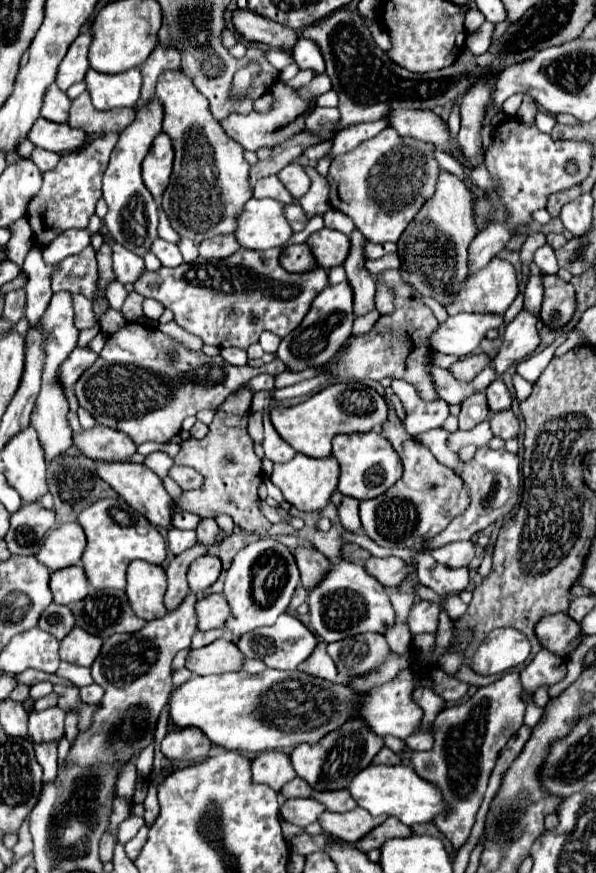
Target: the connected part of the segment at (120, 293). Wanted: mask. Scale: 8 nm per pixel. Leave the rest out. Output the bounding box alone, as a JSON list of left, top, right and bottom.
[105,280,127,310]

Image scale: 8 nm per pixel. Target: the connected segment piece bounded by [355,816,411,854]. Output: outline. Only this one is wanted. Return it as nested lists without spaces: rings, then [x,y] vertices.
[[[391,816],[383,824],[379,824],[375,830],[371,830],[371,834],[367,834],[367,838],[361,838],[355,846],[357,846],[357,850],[367,854],[369,850],[379,848],[389,838],[407,838],[407,836],[411,836],[411,828]]]

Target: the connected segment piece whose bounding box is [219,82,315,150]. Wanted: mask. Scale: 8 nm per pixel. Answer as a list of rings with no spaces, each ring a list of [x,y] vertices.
[[[279,82],[271,88],[271,92],[275,96],[275,106],[273,106],[273,110],[269,114],[259,114],[259,112],[251,112],[247,116],[243,116],[243,114],[231,114],[223,122],[219,122],[221,128],[223,128],[223,132],[229,138],[233,138],[235,142],[239,142],[245,150],[259,150],[261,146],[271,146],[273,148],[273,146],[285,142],[287,138],[303,132],[305,118],[315,110],[315,100],[305,102],[305,100],[301,100],[295,94],[293,88],[287,88],[287,86],[279,84]]]

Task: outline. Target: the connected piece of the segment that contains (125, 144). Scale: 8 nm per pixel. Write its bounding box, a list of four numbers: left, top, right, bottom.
[103,100,163,256]

